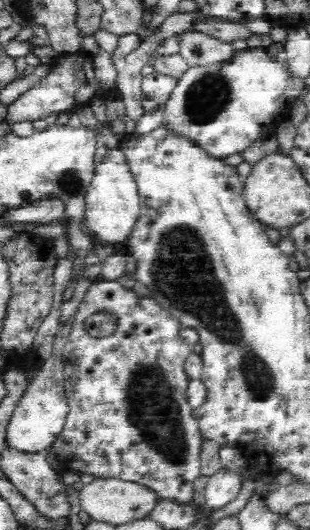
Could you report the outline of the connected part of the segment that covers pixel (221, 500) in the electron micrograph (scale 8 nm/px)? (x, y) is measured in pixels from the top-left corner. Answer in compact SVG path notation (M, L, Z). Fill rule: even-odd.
M220 470L208 479L204 489L205 502L204 507L208 511L218 510L234 500L241 488L241 475L230 474Z

